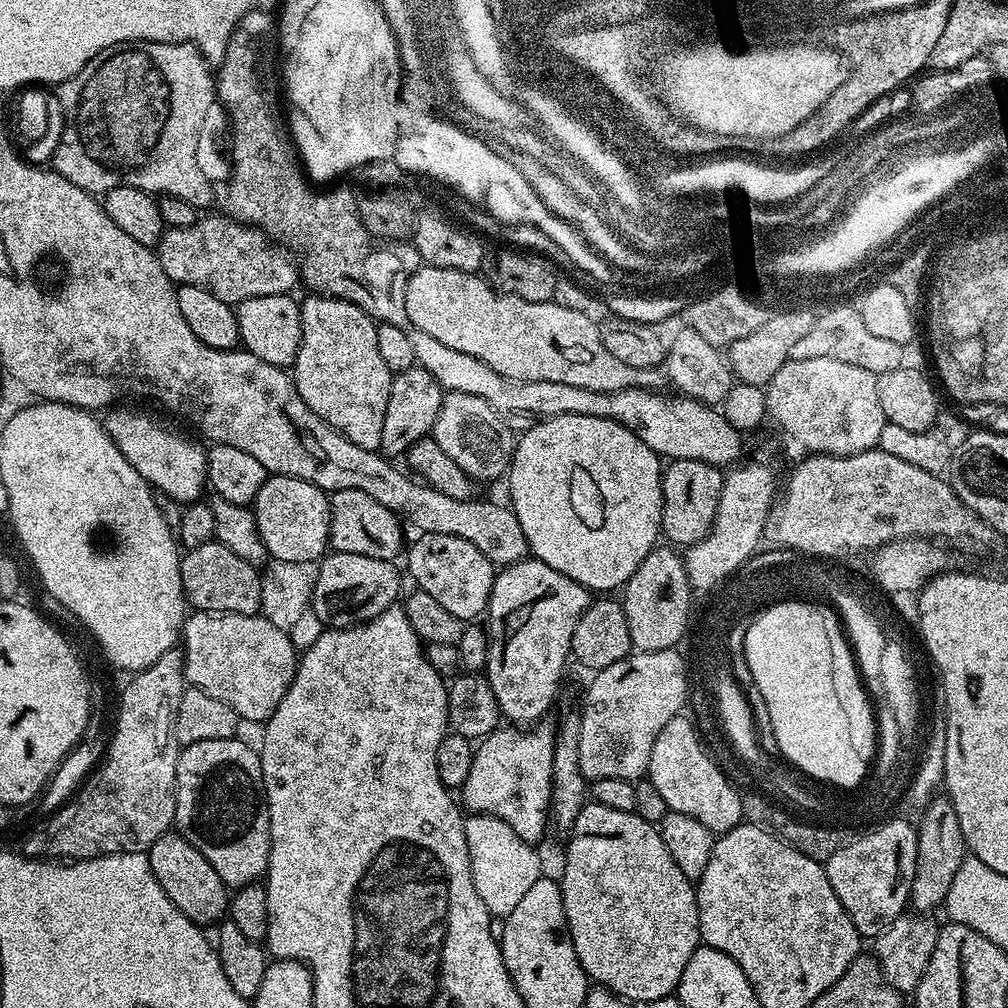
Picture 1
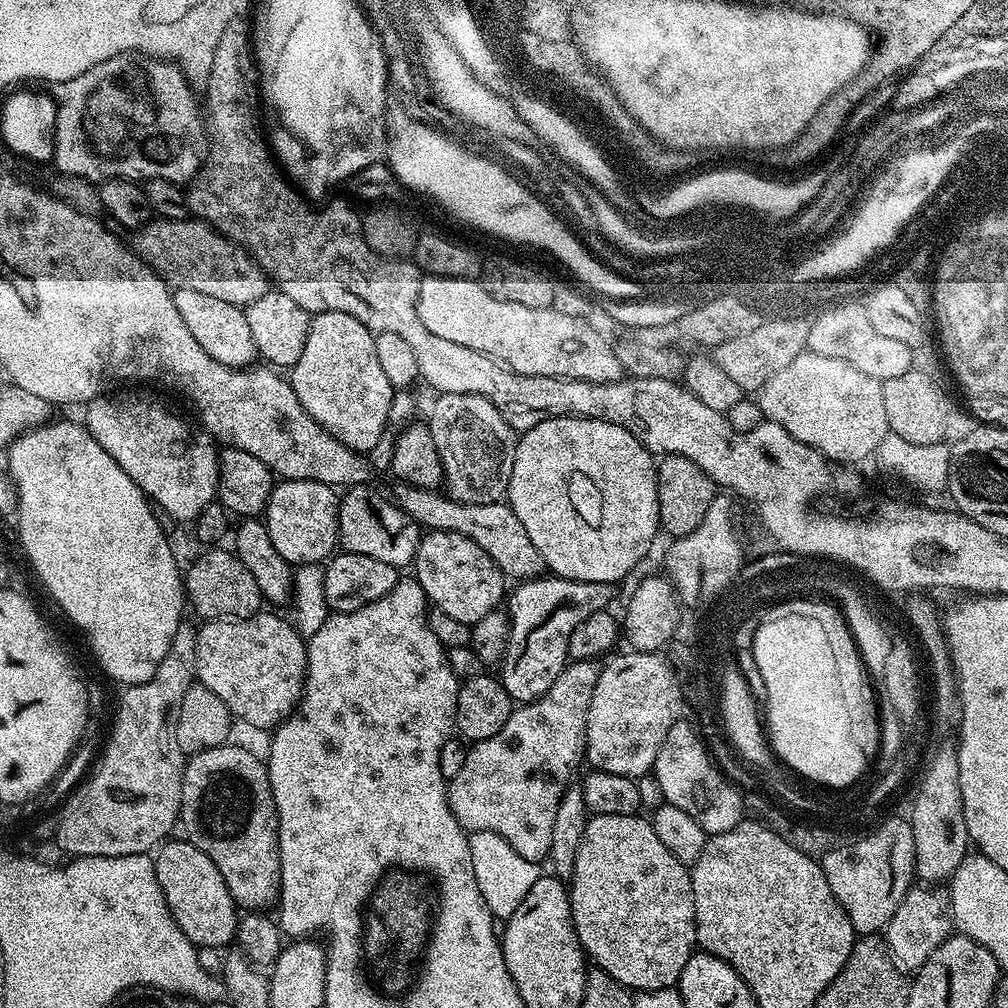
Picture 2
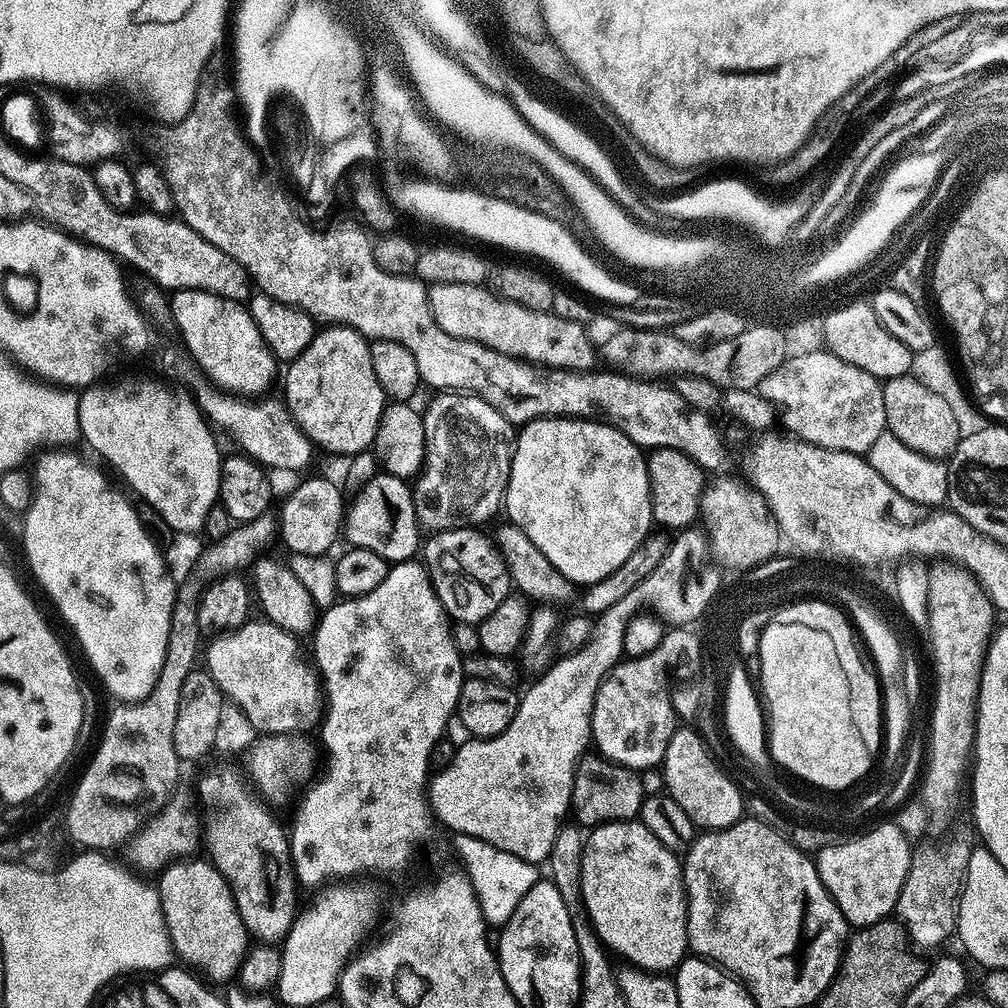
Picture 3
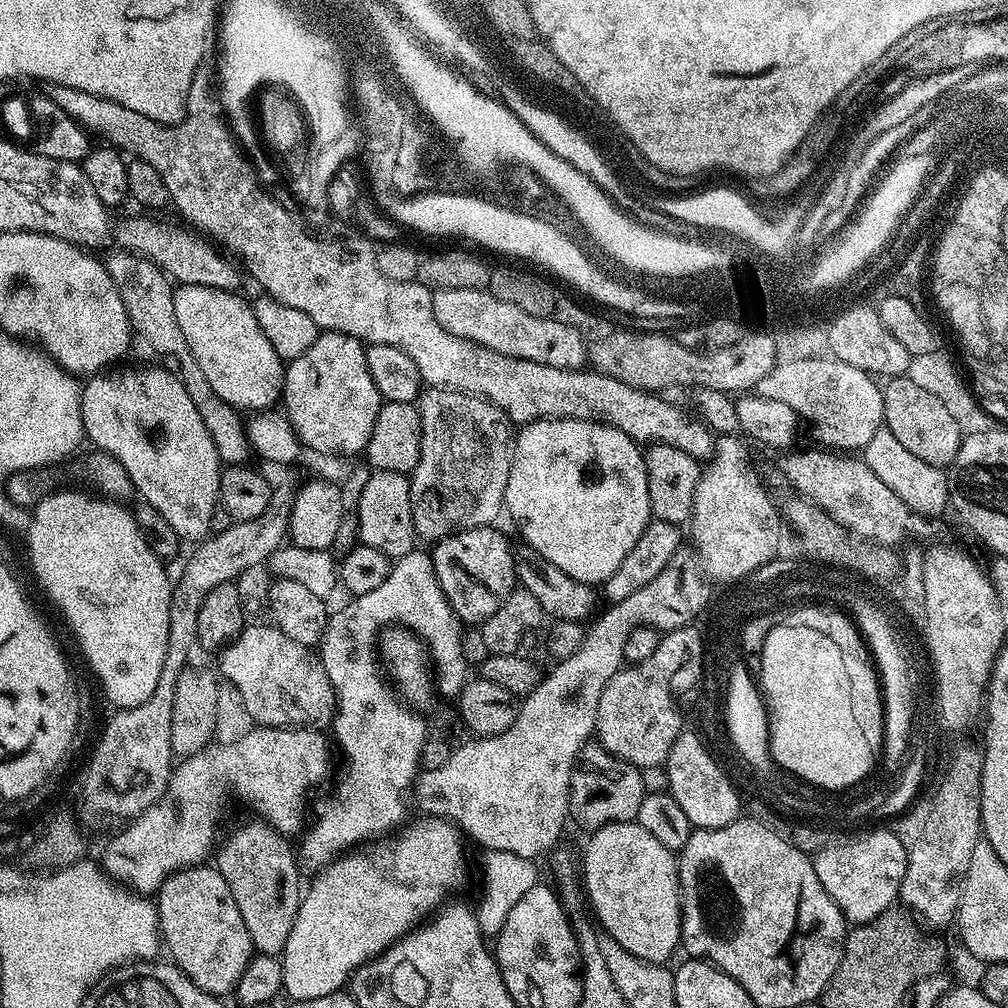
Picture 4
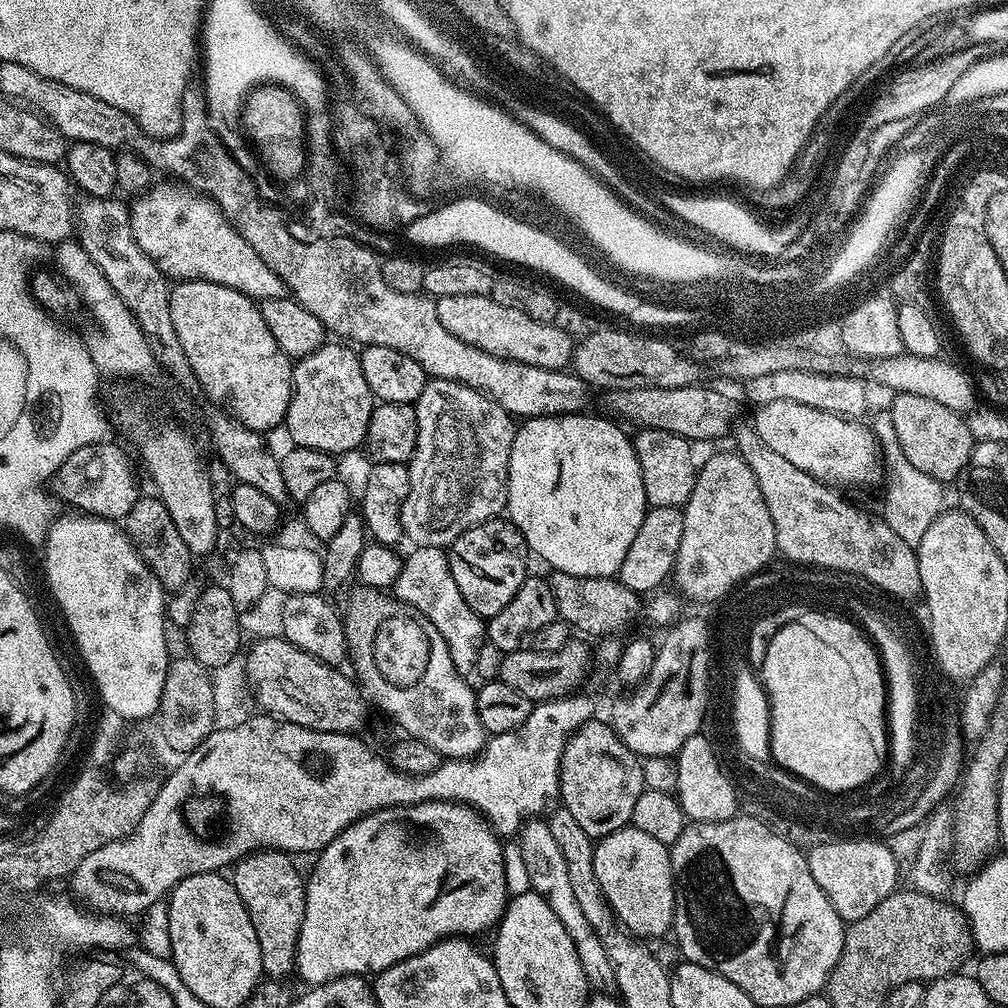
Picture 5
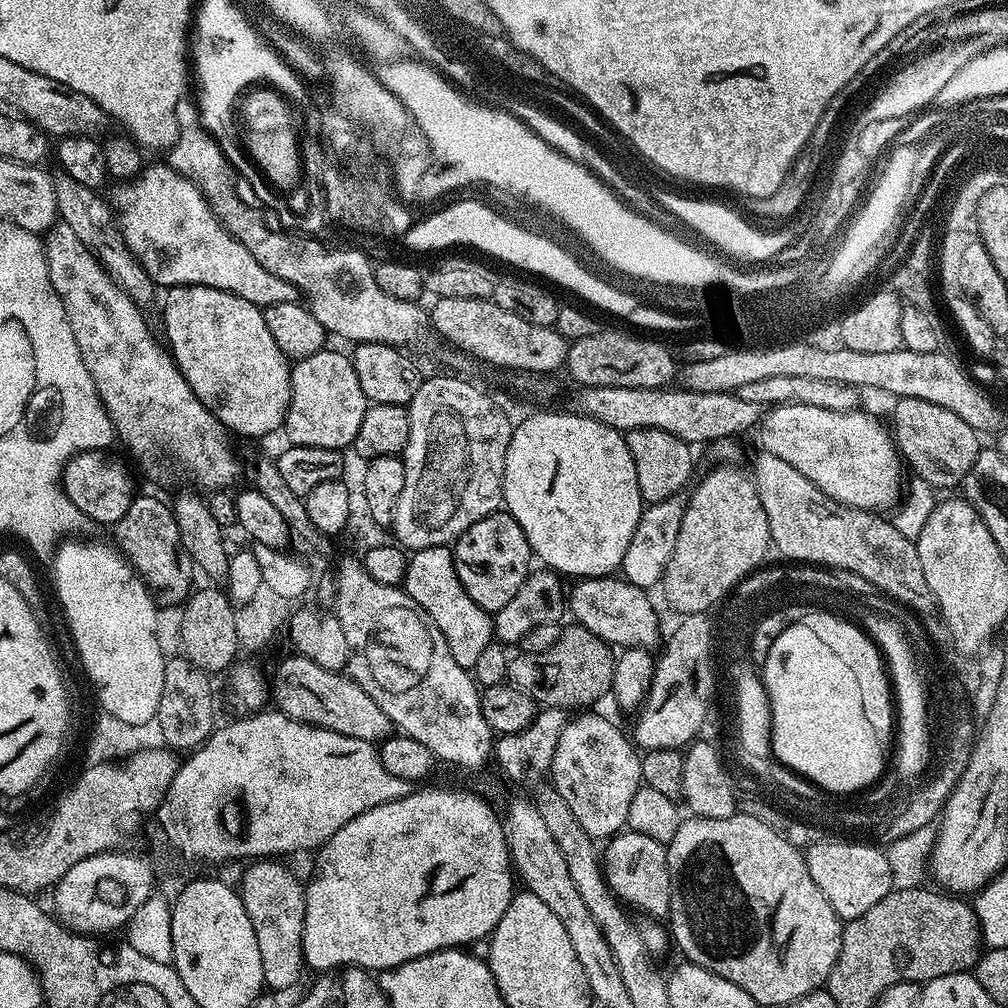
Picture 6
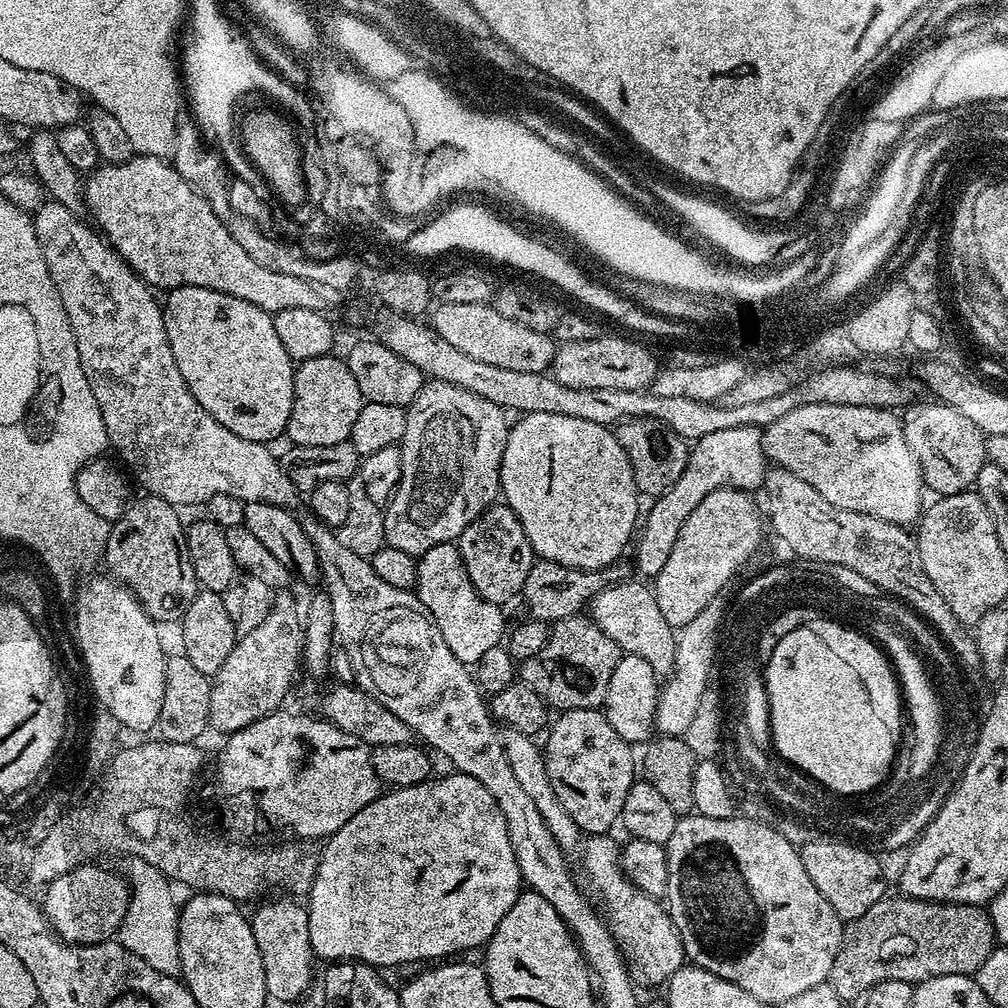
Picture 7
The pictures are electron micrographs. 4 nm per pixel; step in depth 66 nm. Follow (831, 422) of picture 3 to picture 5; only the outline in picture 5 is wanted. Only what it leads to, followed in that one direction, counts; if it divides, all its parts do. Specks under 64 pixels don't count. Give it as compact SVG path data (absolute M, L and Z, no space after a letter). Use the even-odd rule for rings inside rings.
M778 370L770 374L758 374L758 378L743 381L742 388L745 398L752 403L752 406L789 400L835 416L860 418L868 408L868 392L864 389L864 384L863 379L855 376L831 376L807 370Z

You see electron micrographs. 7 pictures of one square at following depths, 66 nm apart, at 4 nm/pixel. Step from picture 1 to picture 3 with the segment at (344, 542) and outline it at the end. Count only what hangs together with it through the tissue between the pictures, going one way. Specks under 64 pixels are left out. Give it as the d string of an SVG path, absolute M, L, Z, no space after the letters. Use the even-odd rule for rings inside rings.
M377 474L351 497L346 508L343 539L354 548L370 550L387 560L389 565L413 559L422 548L422 525L416 519L414 492L405 481L396 476Z

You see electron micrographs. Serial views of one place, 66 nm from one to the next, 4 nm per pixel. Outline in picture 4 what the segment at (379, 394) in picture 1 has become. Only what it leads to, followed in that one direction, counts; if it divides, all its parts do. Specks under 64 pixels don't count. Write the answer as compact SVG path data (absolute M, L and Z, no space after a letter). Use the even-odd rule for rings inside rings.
M321 331L320 337L306 350L306 354L298 354L298 358L287 361L284 370L284 390L282 393L282 408L286 413L288 421L292 424L292 429L296 431L297 438L301 445L312 452L321 452L324 456L352 456L355 452L363 453L370 442L370 430L374 430L374 418L378 418L378 410L381 406L381 398L378 394L378 386L374 386L374 378L370 378L370 366L366 366L365 345L361 341L355 340L353 336L347 336L341 332Z

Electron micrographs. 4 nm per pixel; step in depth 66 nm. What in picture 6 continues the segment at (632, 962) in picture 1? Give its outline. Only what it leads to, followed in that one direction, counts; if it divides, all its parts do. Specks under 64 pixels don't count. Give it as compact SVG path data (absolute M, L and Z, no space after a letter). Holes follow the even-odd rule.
M631 830L617 832L607 841L606 847L608 849L602 852L602 867L614 895L625 905L633 904L640 911L646 912L652 916L650 918L667 917L672 901L667 847L654 842L654 838L646 838L646 834Z

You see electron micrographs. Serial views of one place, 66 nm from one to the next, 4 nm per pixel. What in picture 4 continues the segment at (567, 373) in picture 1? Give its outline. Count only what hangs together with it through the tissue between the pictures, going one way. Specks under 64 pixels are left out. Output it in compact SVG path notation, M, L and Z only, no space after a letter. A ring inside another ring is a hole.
M483 288L478 290L436 290L432 294L432 305L434 306L434 318L442 327L450 330L452 336L466 338L470 342L474 342L478 346L486 346L498 354L506 354L510 358L522 358L555 368L583 369L589 359L590 348L584 334L574 330L571 326L566 326L565 323L554 320L552 316L534 318L534 314L525 314L522 310L518 310L518 306L510 306L510 302L502 302Z

